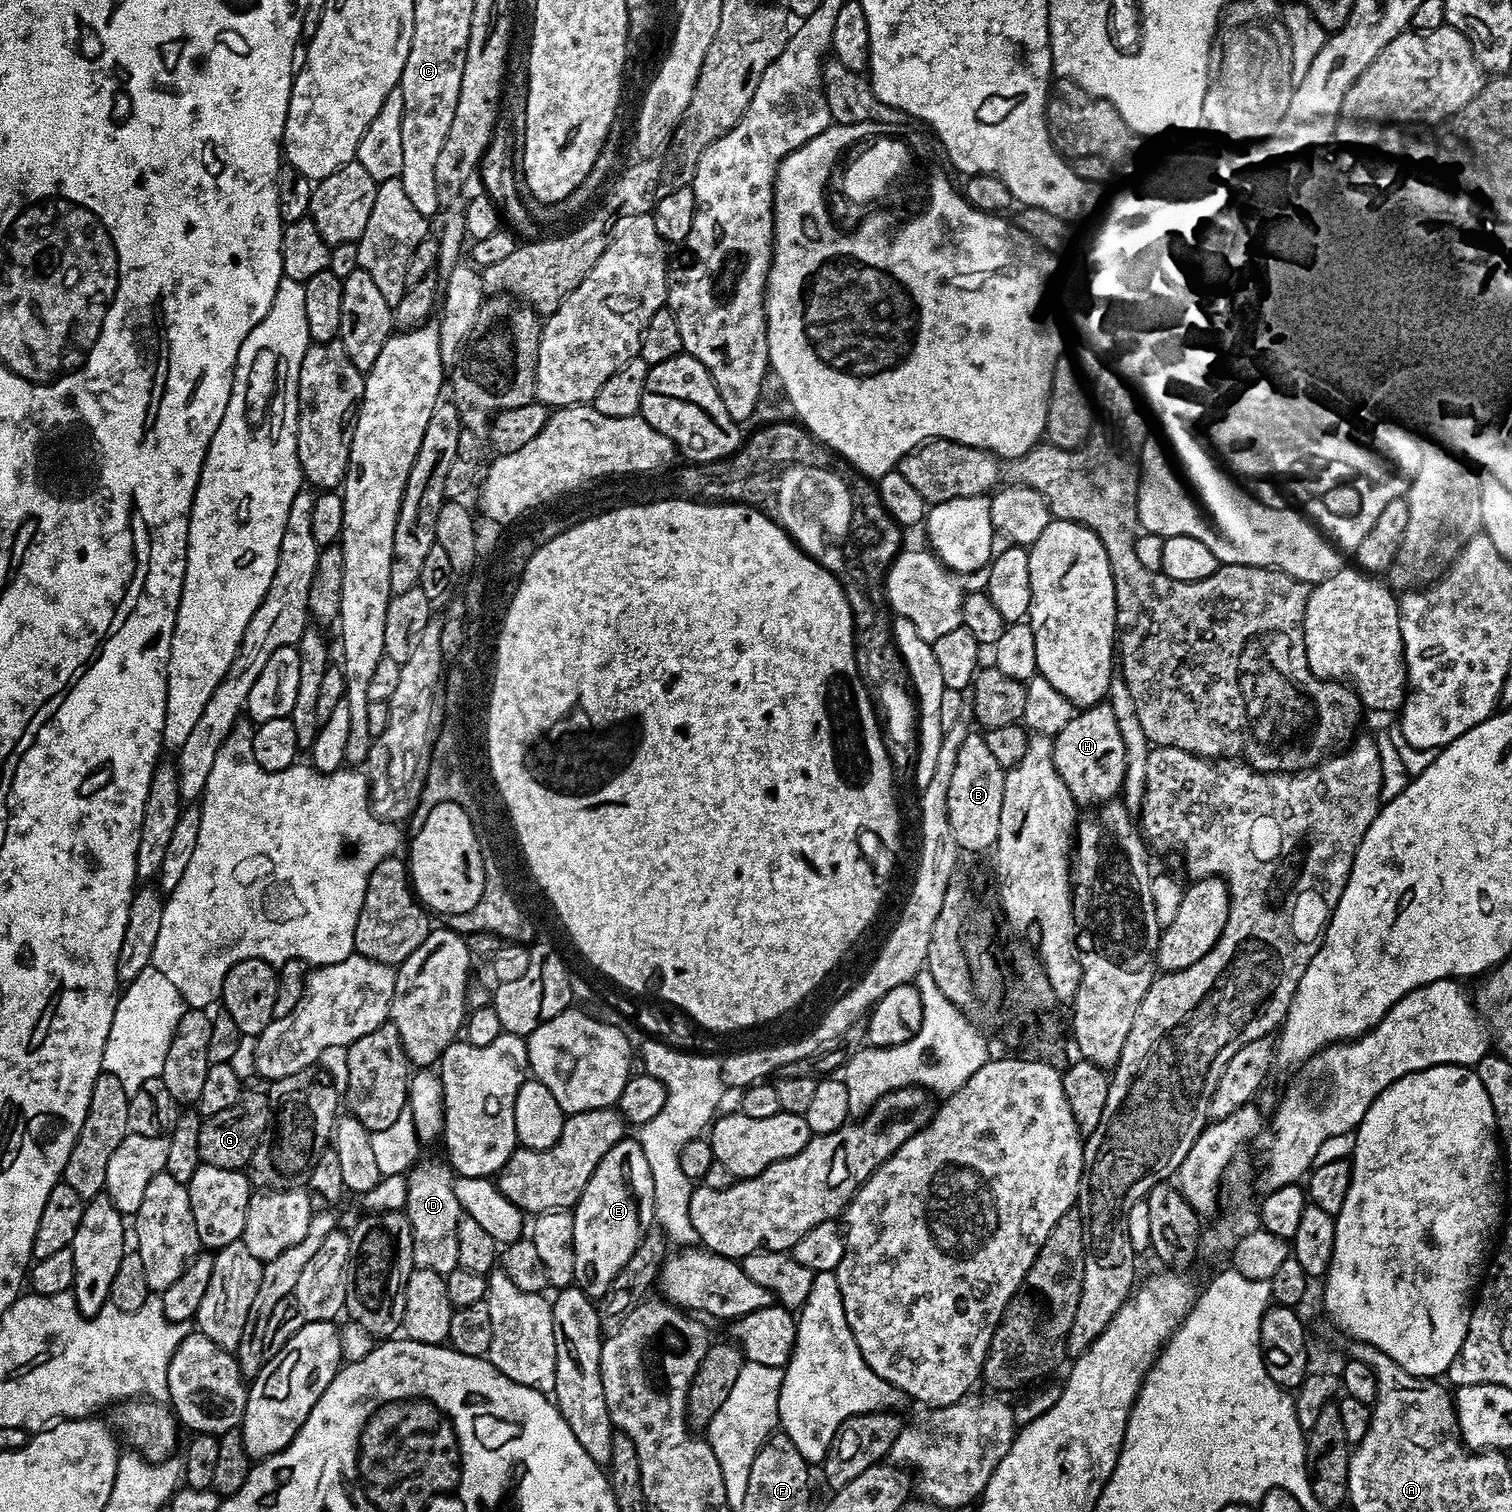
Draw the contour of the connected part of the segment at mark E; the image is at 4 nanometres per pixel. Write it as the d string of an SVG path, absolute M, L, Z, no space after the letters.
M639 1139L620 1140L598 1162L586 1190L572 1212L574 1218L574 1284L587 1296L607 1295L620 1271L638 1250L644 1233L654 1224L654 1178Z

